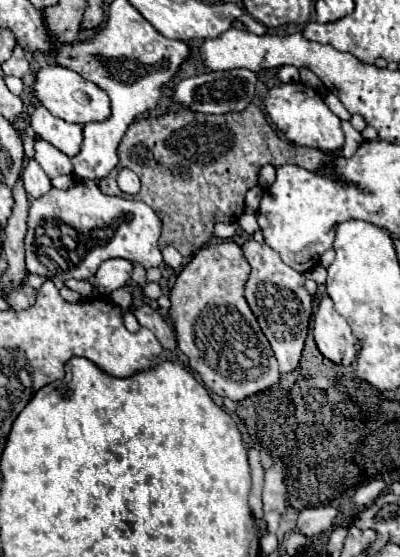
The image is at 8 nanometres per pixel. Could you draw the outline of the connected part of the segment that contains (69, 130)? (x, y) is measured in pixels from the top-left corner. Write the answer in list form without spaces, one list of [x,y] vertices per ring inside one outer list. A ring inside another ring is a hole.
[[[38,106],[32,116],[30,124],[36,134],[48,140],[66,156],[76,156],[82,144],[82,126],[80,124],[66,124],[66,120],[52,116],[44,106]]]

